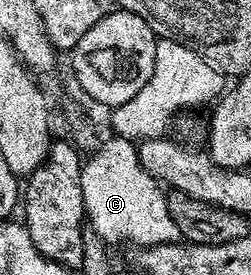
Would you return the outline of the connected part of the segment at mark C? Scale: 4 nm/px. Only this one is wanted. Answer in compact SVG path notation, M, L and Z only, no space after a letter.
M116 135L109 137L81 166L80 185L88 224L109 243L125 239L142 247L178 242L180 231L167 209L166 192L138 161L136 142Z

